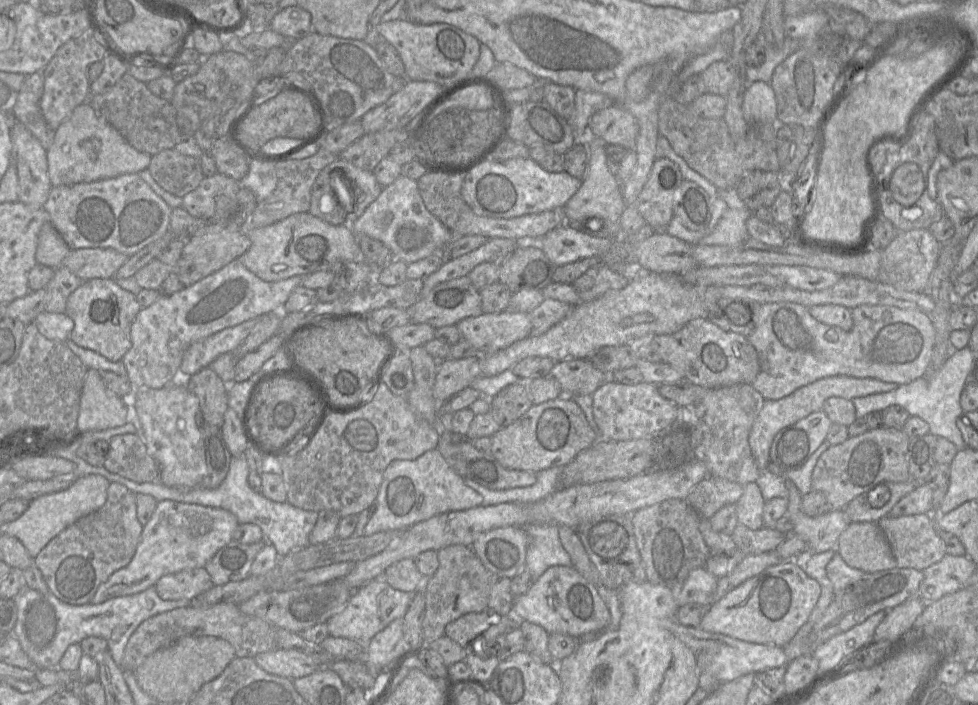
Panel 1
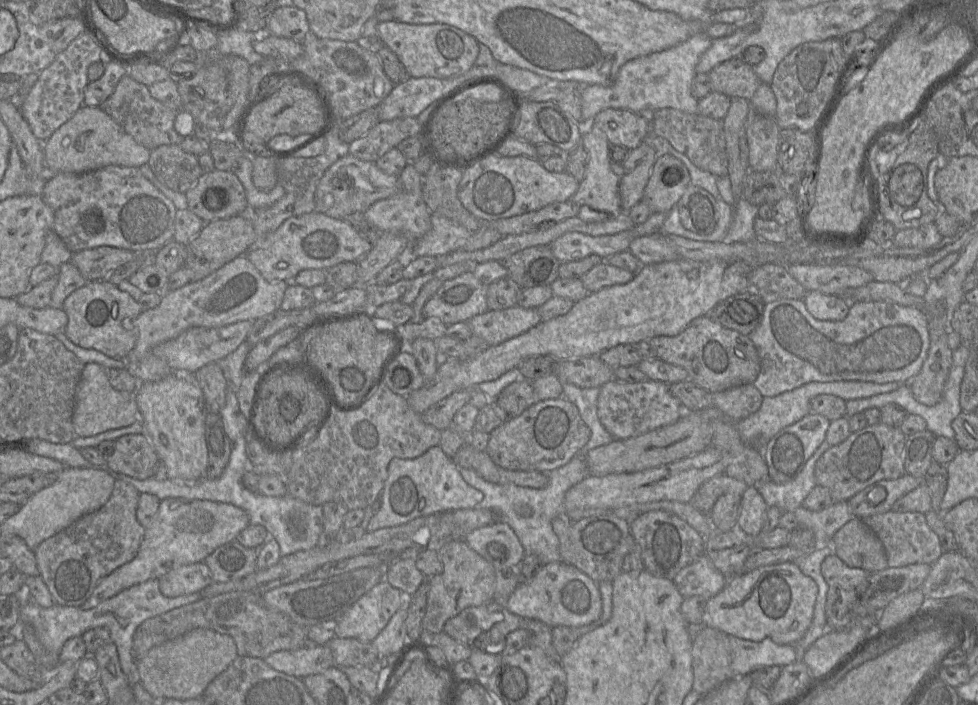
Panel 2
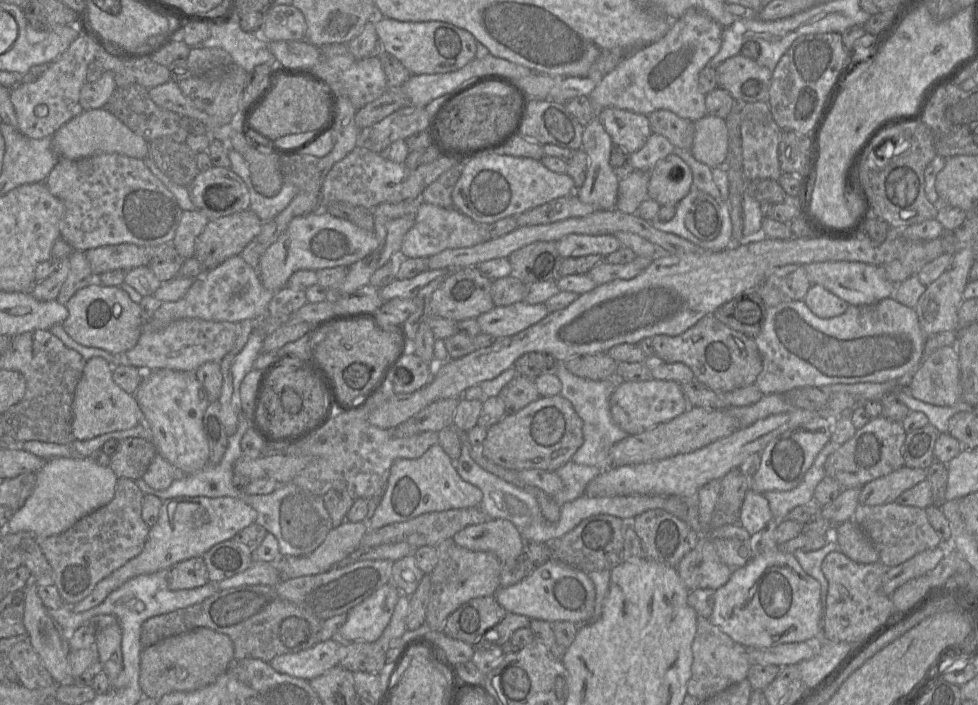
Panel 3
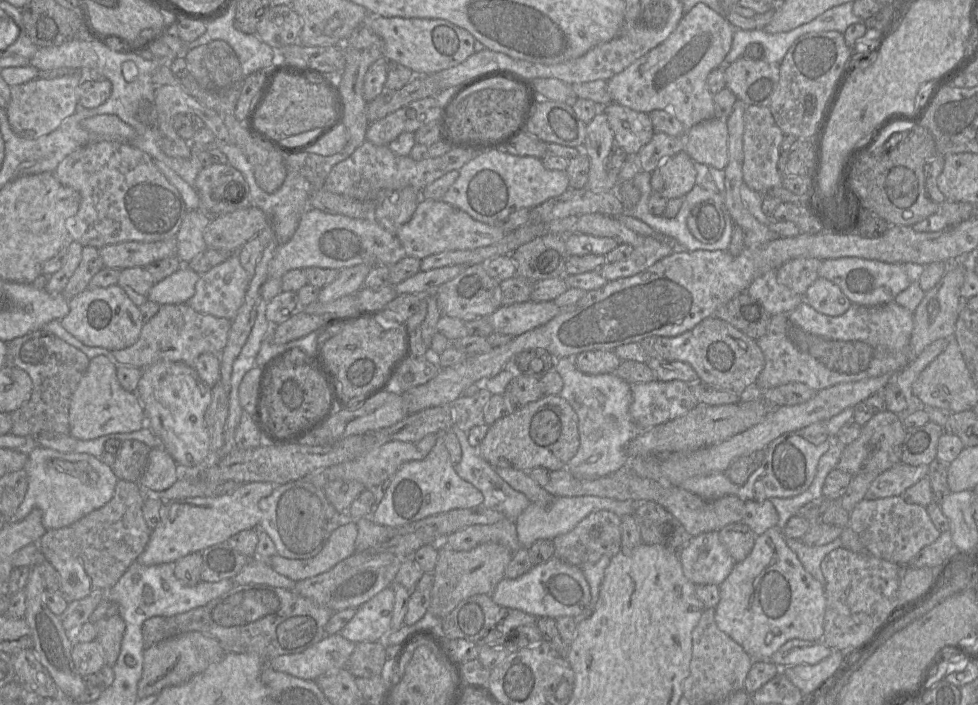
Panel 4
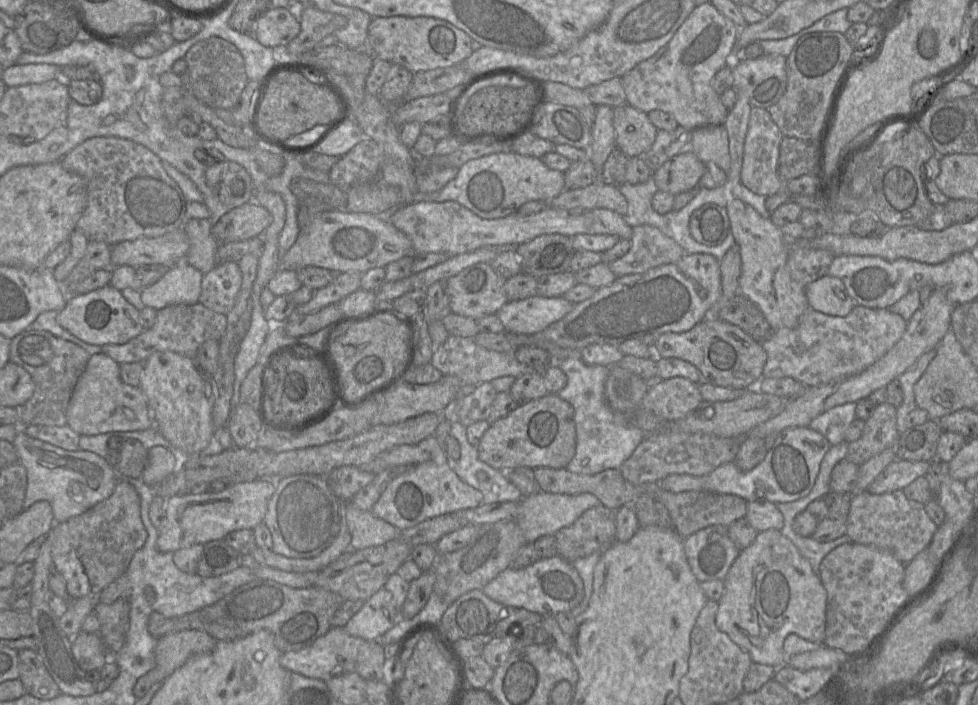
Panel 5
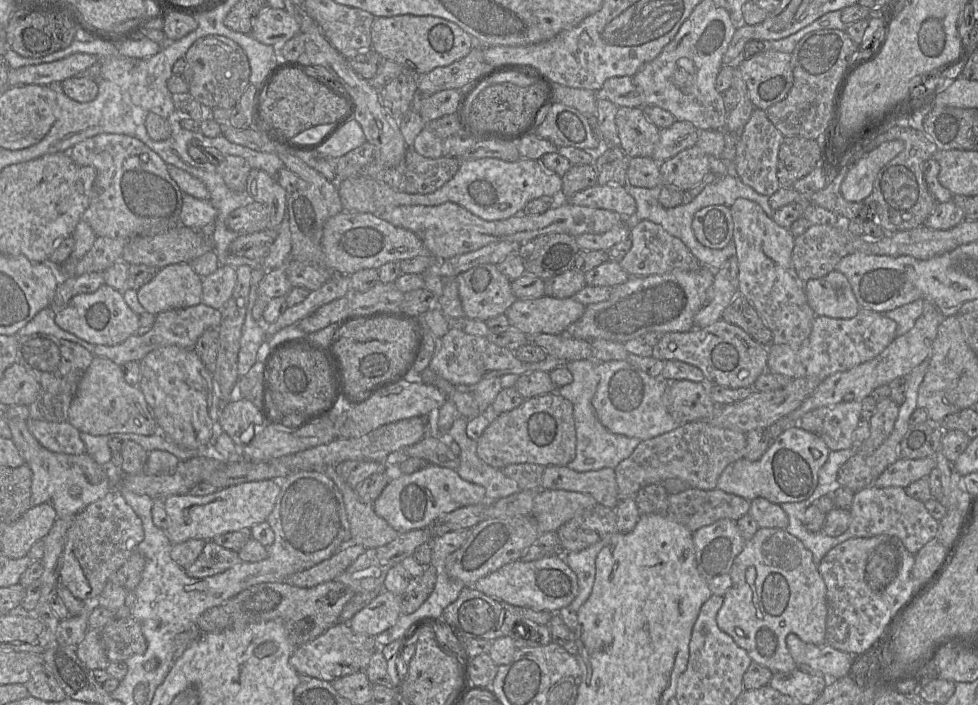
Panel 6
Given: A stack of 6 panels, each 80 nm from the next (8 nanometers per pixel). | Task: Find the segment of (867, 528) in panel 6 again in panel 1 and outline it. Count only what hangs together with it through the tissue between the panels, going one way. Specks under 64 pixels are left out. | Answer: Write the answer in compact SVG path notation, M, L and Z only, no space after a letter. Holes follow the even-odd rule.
M927 514L891 517L884 516L877 525L889 542L899 568L913 568L923 571L940 561L946 554L944 541L934 528L934 520Z

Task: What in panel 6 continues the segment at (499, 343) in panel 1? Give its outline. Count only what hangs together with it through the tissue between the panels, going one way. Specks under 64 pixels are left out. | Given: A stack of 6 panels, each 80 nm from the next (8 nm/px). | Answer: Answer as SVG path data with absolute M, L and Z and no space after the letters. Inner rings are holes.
M543 295L535 299L517 299L505 312L511 328L528 336L538 334L565 334L566 329L585 311L585 305L574 297L558 299Z

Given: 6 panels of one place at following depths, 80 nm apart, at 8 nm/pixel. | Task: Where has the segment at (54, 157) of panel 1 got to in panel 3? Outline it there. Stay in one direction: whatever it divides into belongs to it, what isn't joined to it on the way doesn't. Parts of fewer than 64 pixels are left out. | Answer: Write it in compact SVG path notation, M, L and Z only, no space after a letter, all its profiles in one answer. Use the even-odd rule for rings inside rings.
M106 108L83 110L59 128L51 137L52 148L59 159L76 160L101 153L116 153L144 160L149 143L134 133Z

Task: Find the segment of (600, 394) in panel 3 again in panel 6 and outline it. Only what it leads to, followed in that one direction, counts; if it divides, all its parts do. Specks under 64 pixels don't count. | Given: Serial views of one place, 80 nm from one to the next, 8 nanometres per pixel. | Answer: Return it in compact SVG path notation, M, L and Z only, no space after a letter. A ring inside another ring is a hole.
M592 359L572 360L565 363L573 380L570 384L556 388L555 392L568 399L573 405L576 430L576 456L567 467L577 472L587 472L602 468L615 468L621 461L629 457L642 441L639 438L627 437L610 432L598 419L592 405L600 376L597 372L597 361Z

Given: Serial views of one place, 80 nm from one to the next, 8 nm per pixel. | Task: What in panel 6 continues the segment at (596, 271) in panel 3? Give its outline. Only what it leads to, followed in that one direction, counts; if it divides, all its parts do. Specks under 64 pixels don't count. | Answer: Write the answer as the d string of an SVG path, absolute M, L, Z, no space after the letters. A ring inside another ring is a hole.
M649 220L633 221L629 238L631 248L620 260L620 266L631 276L649 276L672 271L693 271L702 265L681 240Z

